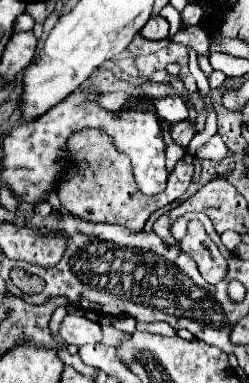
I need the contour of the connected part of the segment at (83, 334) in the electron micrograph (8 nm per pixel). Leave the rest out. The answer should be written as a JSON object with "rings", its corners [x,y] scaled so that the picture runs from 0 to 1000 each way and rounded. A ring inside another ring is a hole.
{"rings":[[[261,825],[245,846],[245,877],[269,888],[269,898],[341,903],[341,898],[390,898],[414,883],[406,851],[373,836],[349,836],[341,825]]]}

